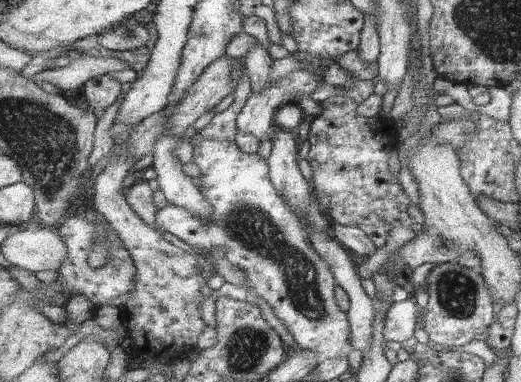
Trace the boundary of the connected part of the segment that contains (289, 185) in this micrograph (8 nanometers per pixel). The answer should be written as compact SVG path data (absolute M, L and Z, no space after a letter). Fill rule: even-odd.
M273 126L273 148L268 163L270 176L277 191L289 201L291 209L307 213L307 203L311 203L309 183L299 170L299 140L296 131L286 127Z

